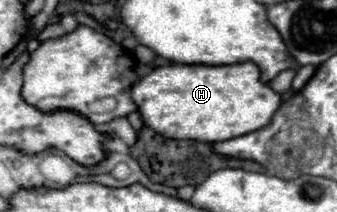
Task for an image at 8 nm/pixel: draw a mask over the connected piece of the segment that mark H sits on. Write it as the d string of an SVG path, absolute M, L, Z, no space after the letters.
M252 62L210 66L210 64L166 64L156 66L144 78L132 86L132 100L138 106L142 120L148 128L174 140L196 140L196 142L222 142L236 136L254 132L270 124L272 114L282 104L280 94L276 94L268 84L260 82L260 70Z

